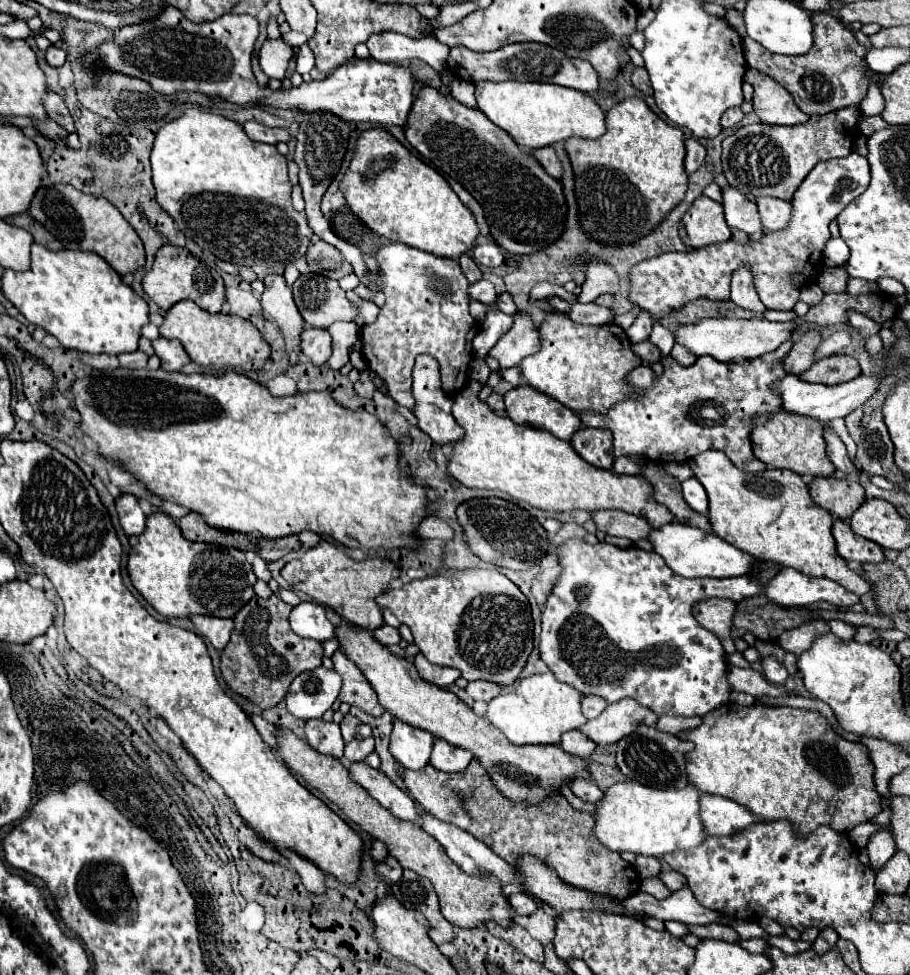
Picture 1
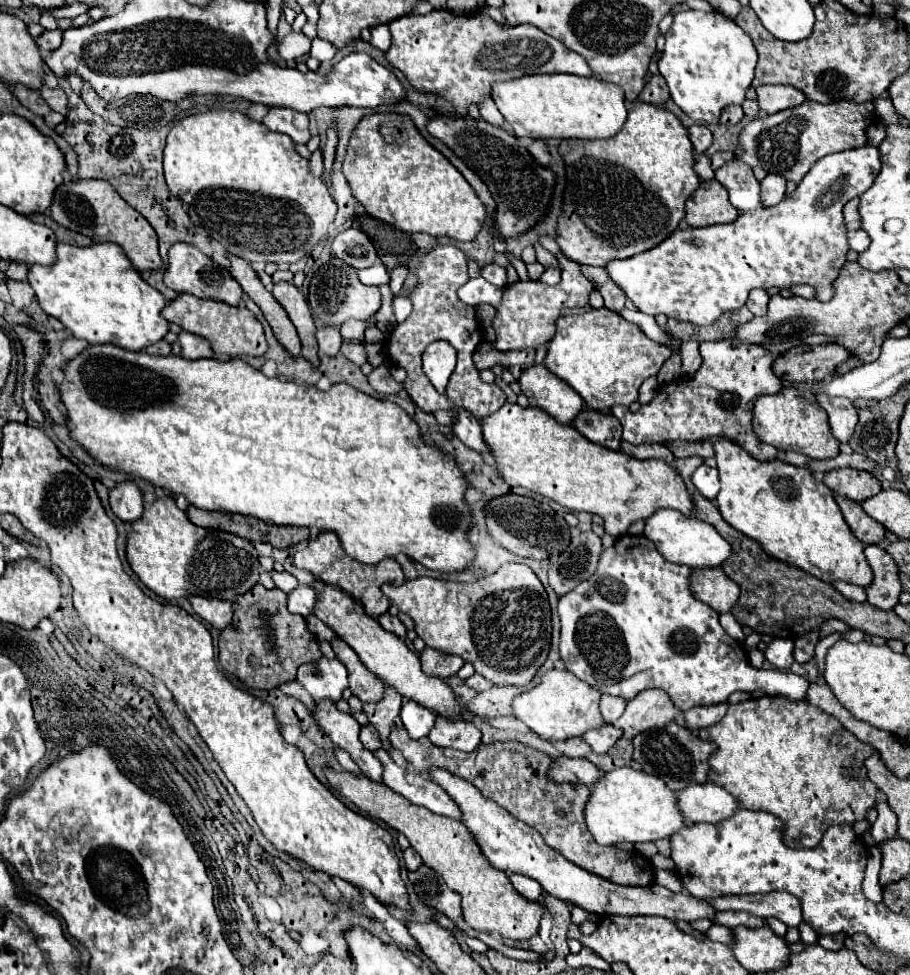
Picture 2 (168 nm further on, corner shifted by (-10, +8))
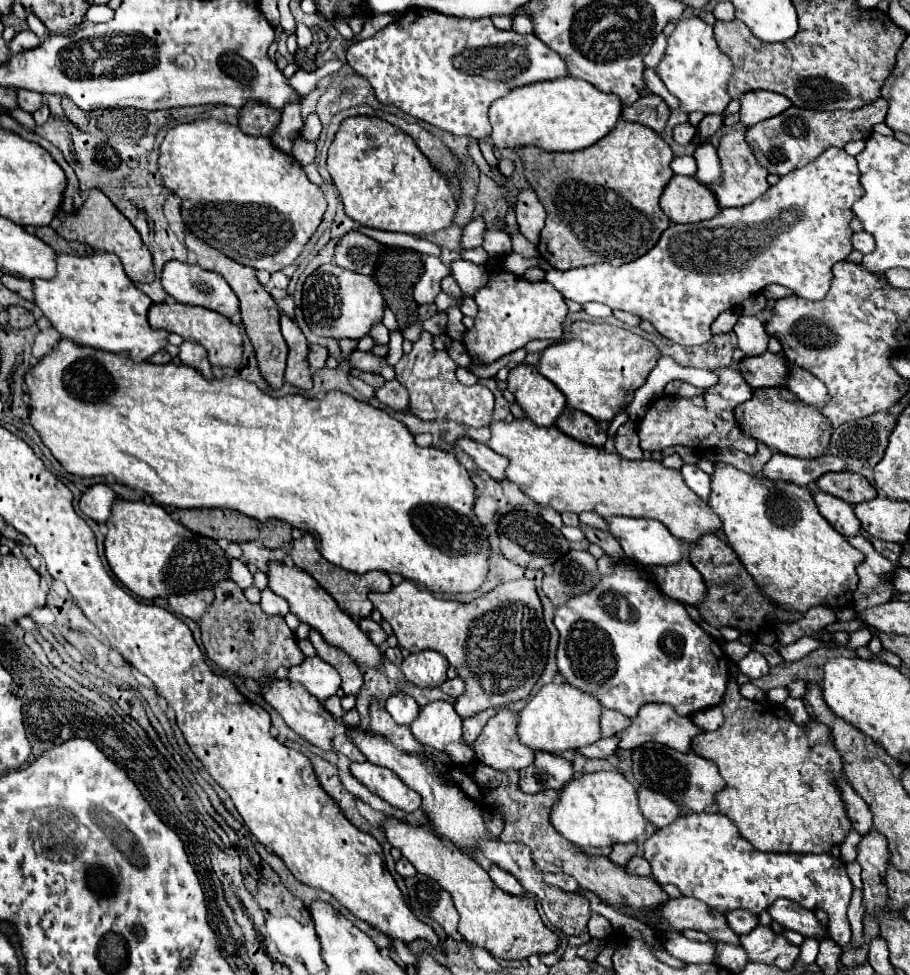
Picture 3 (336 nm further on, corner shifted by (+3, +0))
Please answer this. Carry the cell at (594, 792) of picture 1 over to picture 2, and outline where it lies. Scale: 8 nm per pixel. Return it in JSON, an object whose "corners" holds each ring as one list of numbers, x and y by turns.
{"corners":[[559,756,553,760,549,766,549,780,553,782,579,782,585,786,591,786,601,778,601,770,593,766,585,758,569,758,569,756]]}

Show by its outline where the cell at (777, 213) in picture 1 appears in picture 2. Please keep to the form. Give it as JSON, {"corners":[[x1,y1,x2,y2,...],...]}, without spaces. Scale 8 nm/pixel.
{"corners":[[767,174,761,180,761,204,763,206,775,206,785,196,785,178,777,174]]}

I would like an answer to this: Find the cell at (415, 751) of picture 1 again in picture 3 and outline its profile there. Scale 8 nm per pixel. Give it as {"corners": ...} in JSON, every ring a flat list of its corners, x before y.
{"corners":[[402,692,388,698,386,710,390,712,390,716,394,718,396,724,404,724,404,726,410,726,416,720,416,716,420,714,420,706,416,704,416,700]]}

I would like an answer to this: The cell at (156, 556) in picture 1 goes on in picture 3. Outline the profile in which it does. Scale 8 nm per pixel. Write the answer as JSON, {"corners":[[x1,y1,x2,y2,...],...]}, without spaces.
{"corners":[[116,500,106,526,106,560,114,576,140,598,168,598,172,594,214,588,230,580,230,558,224,548,212,538,186,530,158,504]]}

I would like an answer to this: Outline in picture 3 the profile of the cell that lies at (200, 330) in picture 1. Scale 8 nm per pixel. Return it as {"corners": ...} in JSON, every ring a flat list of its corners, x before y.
{"corners":[[162,302,162,304,150,306,148,322,152,328,176,332,184,340,202,344,208,352,208,360,212,366,240,366,242,364,242,332,230,318,226,318,218,312,206,310,202,306,184,306,180,302,174,302,174,304]]}

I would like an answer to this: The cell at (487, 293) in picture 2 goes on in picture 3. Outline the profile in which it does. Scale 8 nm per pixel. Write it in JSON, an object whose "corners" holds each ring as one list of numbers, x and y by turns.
{"corners":[[440,292,438,296,436,296,436,300,434,300,434,304,436,304,436,308,438,308,438,312,446,312,450,306,462,306,462,296,452,296,452,294,446,294,446,292]]}

